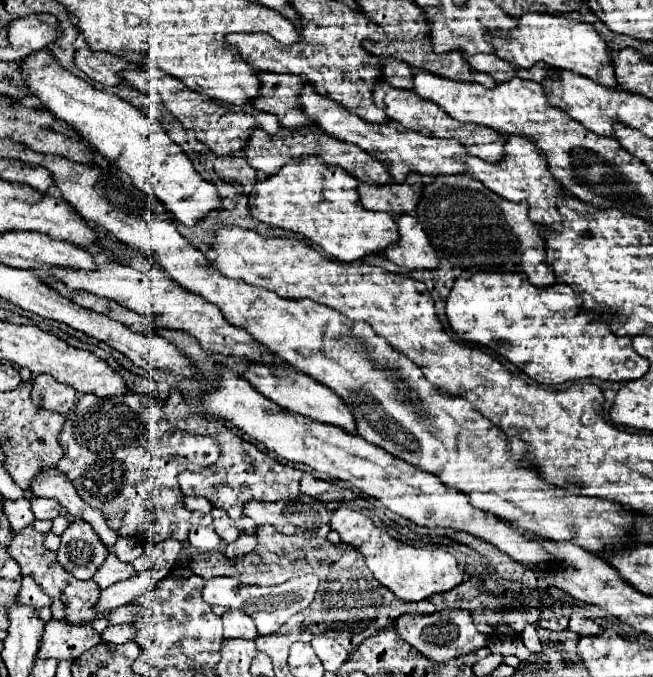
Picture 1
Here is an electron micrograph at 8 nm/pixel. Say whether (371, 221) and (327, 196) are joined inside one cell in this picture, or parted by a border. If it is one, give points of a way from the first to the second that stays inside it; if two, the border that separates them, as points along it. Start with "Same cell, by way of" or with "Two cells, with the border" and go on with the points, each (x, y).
Same cell, by way of (340, 199)

